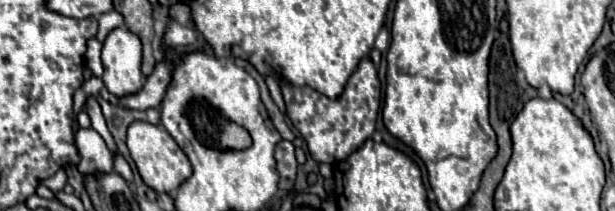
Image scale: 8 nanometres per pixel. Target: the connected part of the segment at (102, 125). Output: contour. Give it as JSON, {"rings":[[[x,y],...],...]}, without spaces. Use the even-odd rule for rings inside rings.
{"rings":[[[89,97],[86,101],[85,107],[91,120],[91,127],[95,129],[105,140],[112,155],[118,153],[115,141],[109,132],[105,119],[103,117],[100,105],[98,104],[96,97]]]}

